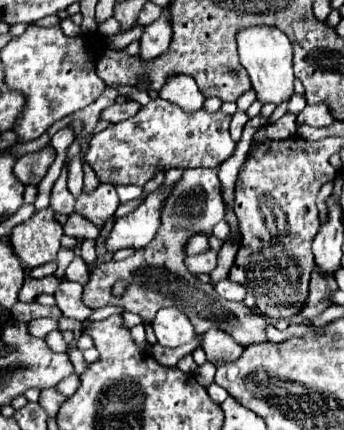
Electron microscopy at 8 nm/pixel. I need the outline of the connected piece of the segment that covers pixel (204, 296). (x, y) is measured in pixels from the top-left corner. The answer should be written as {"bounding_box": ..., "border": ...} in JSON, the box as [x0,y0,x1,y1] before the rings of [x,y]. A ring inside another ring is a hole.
{"bounding_box":[83,167,265,347],"border":[[[197,167],[183,173],[183,177],[175,183],[171,195],[167,195],[163,203],[161,227],[155,239],[147,247],[137,249],[129,259],[109,261],[91,271],[91,279],[83,291],[83,301],[87,303],[87,307],[99,309],[105,305],[117,305],[125,311],[137,313],[143,319],[143,323],[151,323],[157,311],[163,307],[177,307],[191,319],[197,335],[207,333],[211,327],[219,327],[245,347],[251,343],[265,341],[265,317],[259,317],[255,311],[247,309],[245,303],[233,303],[219,297],[213,285],[201,283],[197,275],[193,275],[185,267],[187,241],[197,233],[209,235],[215,223],[219,223],[225,217],[225,203],[219,195],[217,171],[217,167],[215,171]],[[119,279],[129,283],[129,289],[123,297],[115,297],[111,293],[113,283]]]}

